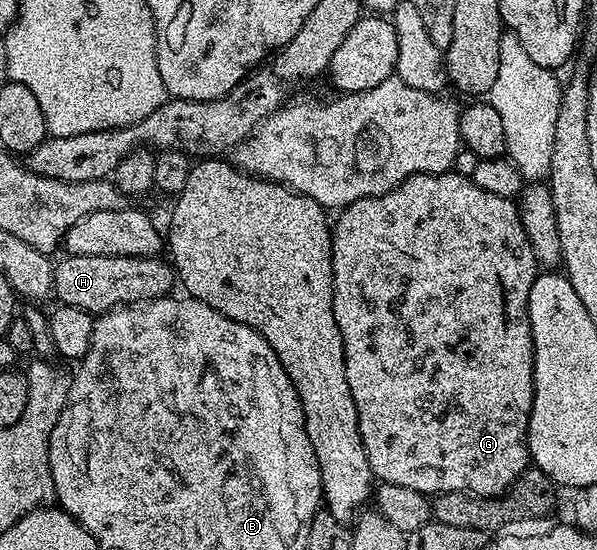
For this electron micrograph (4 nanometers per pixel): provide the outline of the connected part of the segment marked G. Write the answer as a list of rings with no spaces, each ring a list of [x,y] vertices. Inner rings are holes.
[[[451,169],[439,175],[413,175],[388,193],[361,199],[350,203],[337,212],[338,220],[333,220],[330,237],[330,260],[334,270],[334,316],[336,325],[340,329],[342,348],[344,349],[344,365],[348,377],[348,389],[352,389],[352,401],[356,401],[356,417],[360,425],[360,437],[368,457],[368,465],[372,469],[375,480],[392,485],[405,485],[407,489],[416,489],[427,497],[443,495],[444,493],[464,493],[465,495],[478,495],[482,499],[492,499],[505,495],[522,475],[527,467],[531,466],[530,446],[526,443],[526,431],[530,427],[530,414],[534,400],[534,342],[530,332],[530,318],[528,317],[528,293],[532,293],[532,285],[540,274],[540,264],[534,255],[532,245],[528,241],[528,233],[522,224],[522,212],[514,199],[496,197],[496,193],[484,193],[480,185],[474,183],[469,175],[459,175]]]

